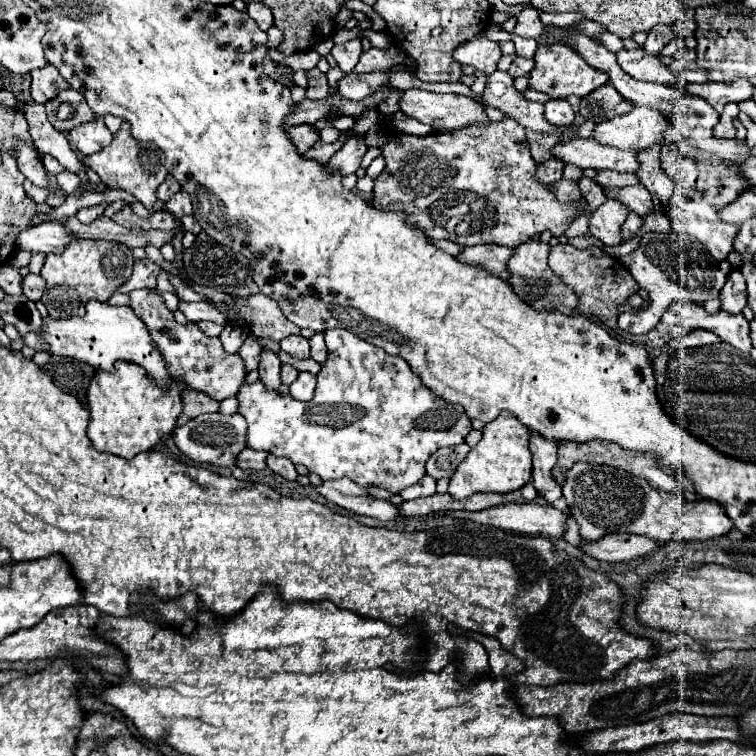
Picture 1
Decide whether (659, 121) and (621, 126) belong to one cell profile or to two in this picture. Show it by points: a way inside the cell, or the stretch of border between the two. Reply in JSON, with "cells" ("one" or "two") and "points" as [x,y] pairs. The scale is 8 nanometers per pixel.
{"cells":"one","points":[[634,117]]}

